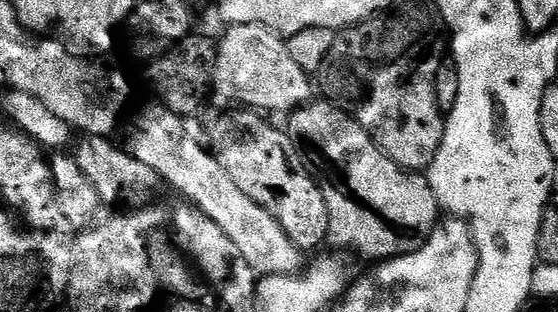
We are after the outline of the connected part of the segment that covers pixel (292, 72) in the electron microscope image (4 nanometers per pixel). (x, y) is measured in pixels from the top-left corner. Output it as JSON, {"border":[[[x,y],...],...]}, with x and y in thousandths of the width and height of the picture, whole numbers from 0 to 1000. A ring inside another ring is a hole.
{"border":[[[416,77],[403,93],[405,119],[389,144],[382,279],[405,321],[428,321],[428,337],[471,362],[518,365],[557,317],[557,247],[530,212],[516,173],[513,128],[471,77]]]}

